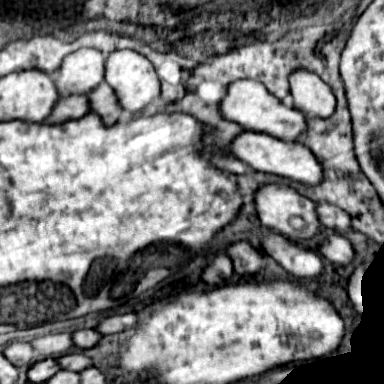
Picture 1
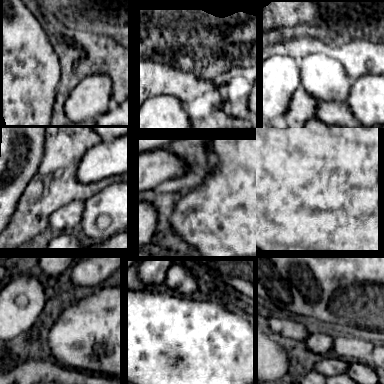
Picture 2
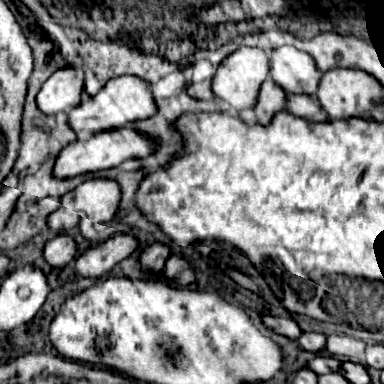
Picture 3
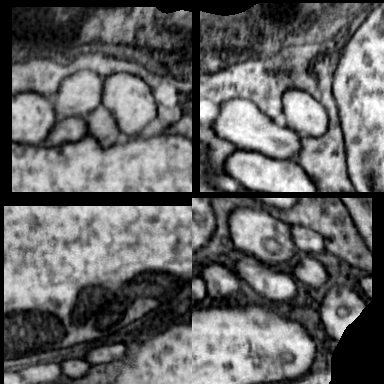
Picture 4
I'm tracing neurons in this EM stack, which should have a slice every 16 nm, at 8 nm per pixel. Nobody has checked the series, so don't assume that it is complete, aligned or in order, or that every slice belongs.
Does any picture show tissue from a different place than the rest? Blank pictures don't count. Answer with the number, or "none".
none

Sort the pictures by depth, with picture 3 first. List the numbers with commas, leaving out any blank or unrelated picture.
3, 2, 1, 4

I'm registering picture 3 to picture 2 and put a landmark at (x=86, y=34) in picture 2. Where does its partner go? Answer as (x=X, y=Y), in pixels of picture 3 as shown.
(x=60, y=26)

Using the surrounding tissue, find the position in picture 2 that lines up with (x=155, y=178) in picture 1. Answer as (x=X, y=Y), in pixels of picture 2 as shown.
(x=254, y=195)

